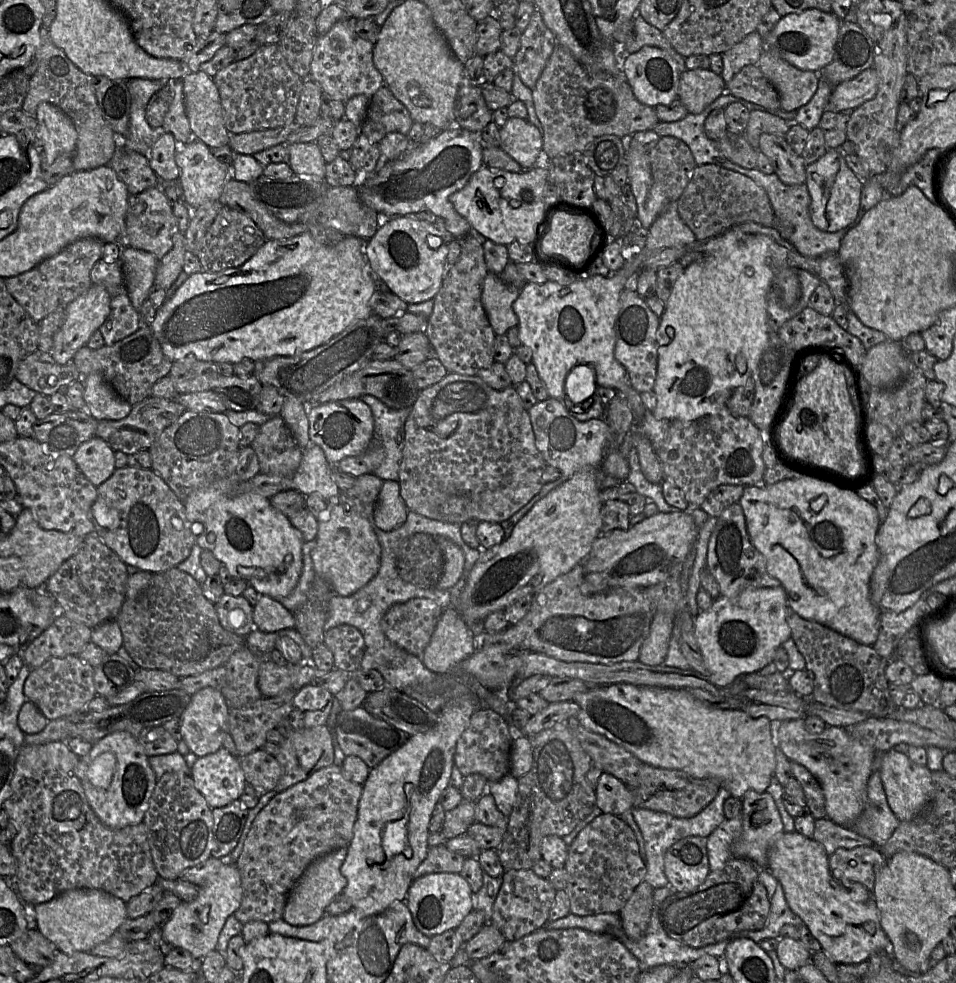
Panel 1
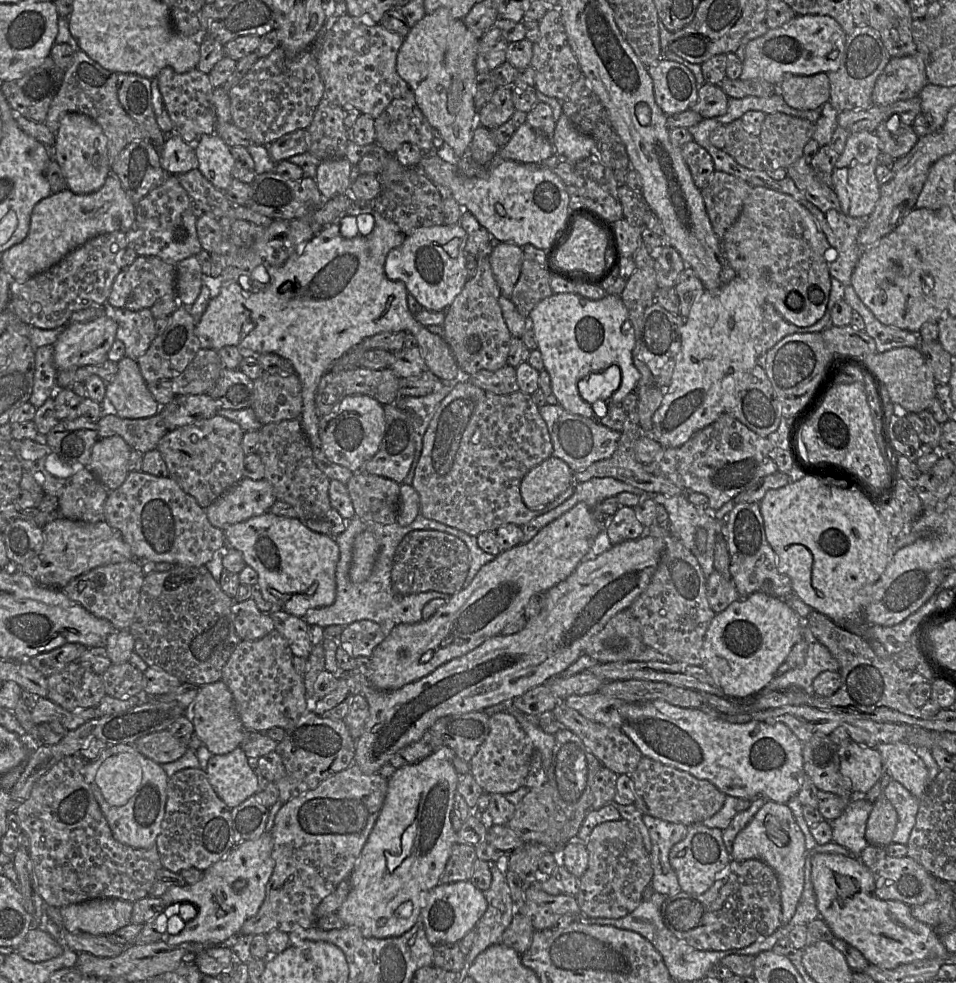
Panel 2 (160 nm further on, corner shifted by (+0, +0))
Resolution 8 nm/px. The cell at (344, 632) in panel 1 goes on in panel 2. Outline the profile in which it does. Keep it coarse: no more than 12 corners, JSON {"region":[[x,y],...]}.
{"region":[[379,624],[345,626],[338,643],[356,657],[372,657],[385,640]]}

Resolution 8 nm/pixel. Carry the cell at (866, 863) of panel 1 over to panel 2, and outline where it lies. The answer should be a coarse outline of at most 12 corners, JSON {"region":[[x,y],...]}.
{"region":[[869,845],[858,859],[880,899],[915,906],[938,879],[910,857]]}

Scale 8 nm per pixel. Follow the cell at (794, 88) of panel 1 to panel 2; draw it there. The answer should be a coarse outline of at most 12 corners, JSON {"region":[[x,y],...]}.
{"region":[[826,73],[787,74],[778,85],[785,102],[815,110],[830,100]]}

